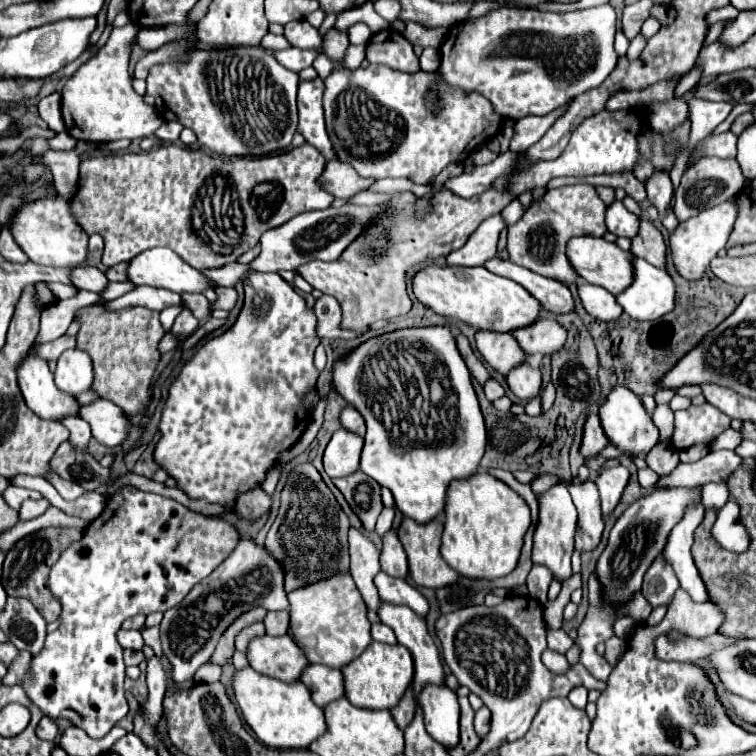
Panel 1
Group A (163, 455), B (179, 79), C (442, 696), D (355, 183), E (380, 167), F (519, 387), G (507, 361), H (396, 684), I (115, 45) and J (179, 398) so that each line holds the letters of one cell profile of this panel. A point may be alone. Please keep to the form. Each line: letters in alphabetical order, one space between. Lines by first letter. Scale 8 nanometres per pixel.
A J
B
C
D
E
F
G
H
I

